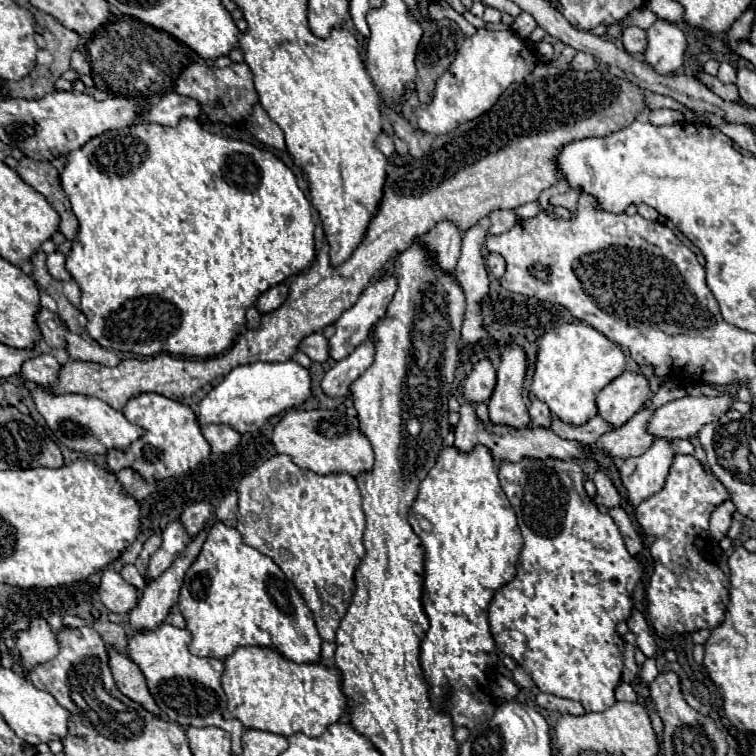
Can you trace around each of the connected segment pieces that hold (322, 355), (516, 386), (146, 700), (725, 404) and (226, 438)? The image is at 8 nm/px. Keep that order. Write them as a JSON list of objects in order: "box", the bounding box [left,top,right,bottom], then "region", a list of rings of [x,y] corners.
[{"box":[298,332,328,362],"region":[[[320,332],[304,336],[298,350],[302,350],[314,362],[326,362],[328,360],[328,340]]]},{"box":[488,344,530,428],"region":[[[506,344],[502,350],[502,362],[498,366],[498,384],[488,404],[490,422],[516,428],[530,424],[528,408],[522,398],[526,368],[526,352],[518,344]]]},{"box":[108,648,160,716],"region":[[[108,648],[108,666],[112,670],[112,676],[116,680],[118,690],[124,696],[128,696],[134,702],[142,704],[148,712],[160,716],[160,708],[156,706],[156,702],[152,700],[152,696],[148,692],[144,674],[140,672],[140,668],[132,660],[128,660],[126,654],[120,654],[118,650]]]},{"box":[648,392,736,440],"region":[[[736,392],[722,396],[684,396],[680,400],[660,406],[648,426],[648,432],[656,438],[676,440],[690,438],[700,432],[702,426],[720,420],[724,412],[736,402]]]},{"box":[202,424,240,454],"region":[[[218,424],[204,426],[202,436],[206,438],[212,452],[216,452],[216,454],[230,452],[240,442],[240,434],[236,430],[232,430],[230,426],[218,426]]]}]

